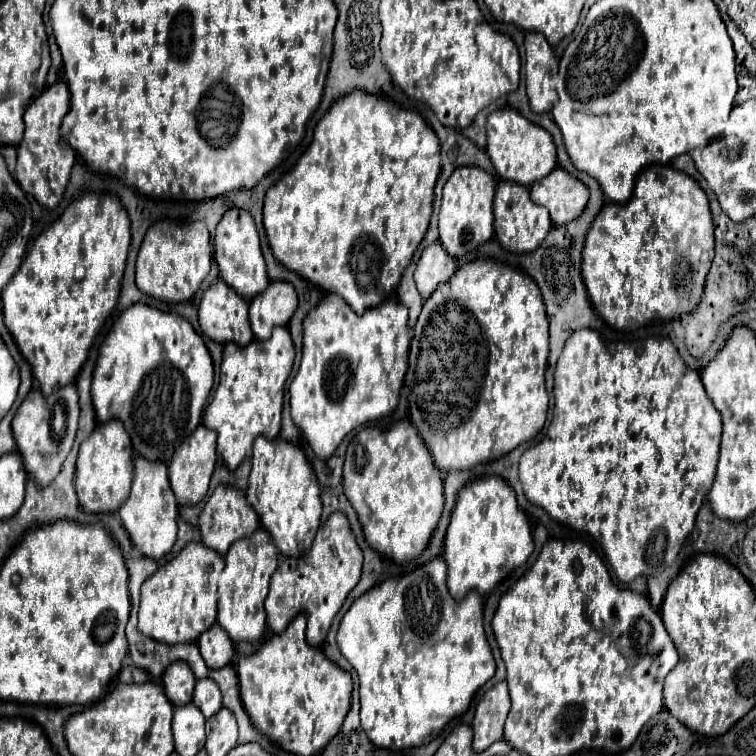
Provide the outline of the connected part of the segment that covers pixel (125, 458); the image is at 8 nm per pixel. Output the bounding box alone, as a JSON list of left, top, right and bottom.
[75,420,133,512]

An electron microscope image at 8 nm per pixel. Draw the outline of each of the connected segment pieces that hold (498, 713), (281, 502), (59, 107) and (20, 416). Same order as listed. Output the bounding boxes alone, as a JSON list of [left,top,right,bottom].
[[473,680,509,752],[247,436,321,556],[15,82,75,208],[13,384,79,486]]

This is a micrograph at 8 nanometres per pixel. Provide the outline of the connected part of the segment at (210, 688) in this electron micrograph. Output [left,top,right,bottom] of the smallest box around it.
[193,678,221,718]

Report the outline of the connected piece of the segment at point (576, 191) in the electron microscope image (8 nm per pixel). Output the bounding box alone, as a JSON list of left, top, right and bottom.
[531,166,589,226]

